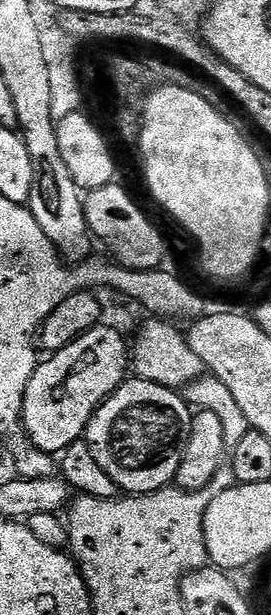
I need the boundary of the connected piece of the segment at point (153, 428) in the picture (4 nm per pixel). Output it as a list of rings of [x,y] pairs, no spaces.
[[[128,378],[101,402],[100,409],[93,414],[88,424],[86,439],[98,466],[106,470],[121,493],[147,496],[150,492],[169,487],[175,481],[182,454],[188,445],[193,415],[193,409],[179,391],[154,382]]]

